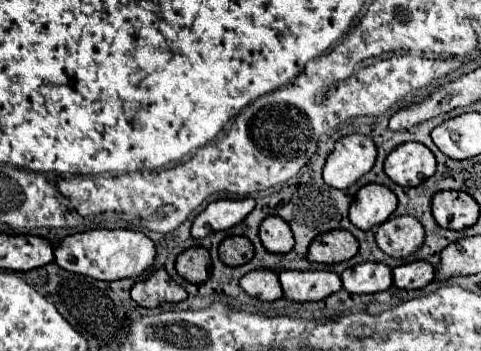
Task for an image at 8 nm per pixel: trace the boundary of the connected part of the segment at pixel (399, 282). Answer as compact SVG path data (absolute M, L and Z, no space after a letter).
M413 261L393 269L395 285L401 289L421 289L431 283L435 277L435 269L427 261Z

